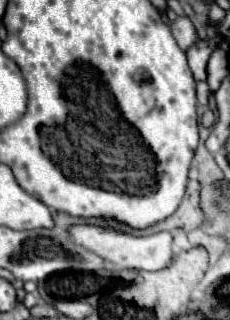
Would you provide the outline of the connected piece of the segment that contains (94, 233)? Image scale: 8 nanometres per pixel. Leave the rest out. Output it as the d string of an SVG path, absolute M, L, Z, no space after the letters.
M74 224L68 228L68 236L100 256L102 260L116 264L118 268L128 268L128 270L160 270L172 262L174 250L172 250L172 234L170 232L156 232L148 236L134 236L126 232L118 232L112 228L102 228L102 226L90 226L90 224Z

